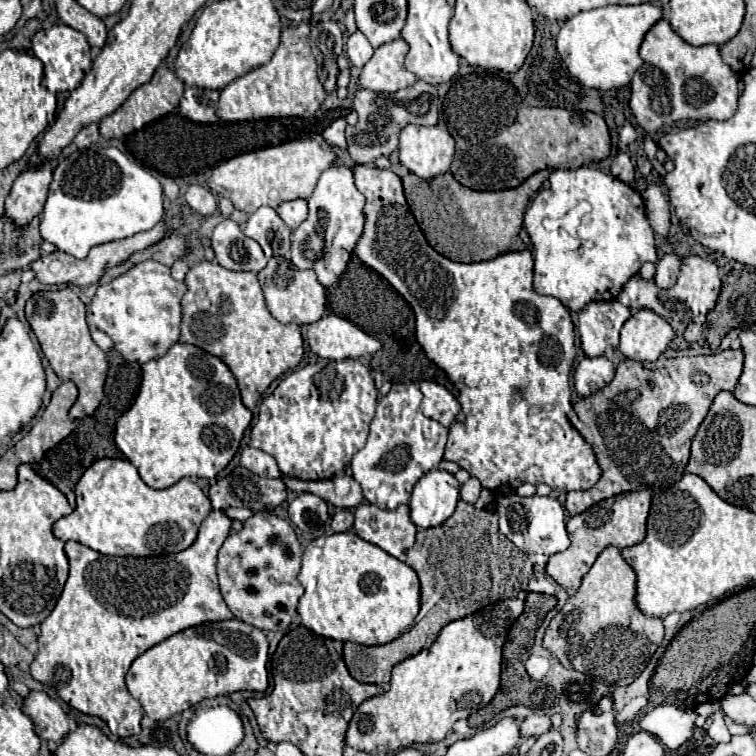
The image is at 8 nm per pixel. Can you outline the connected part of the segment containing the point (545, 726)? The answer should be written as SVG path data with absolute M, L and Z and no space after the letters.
M531 714L525 720L521 720L521 724L519 724L521 736L541 736L547 730L551 730L551 722L549 722L549 716L545 716L545 714L541 714L541 716Z

